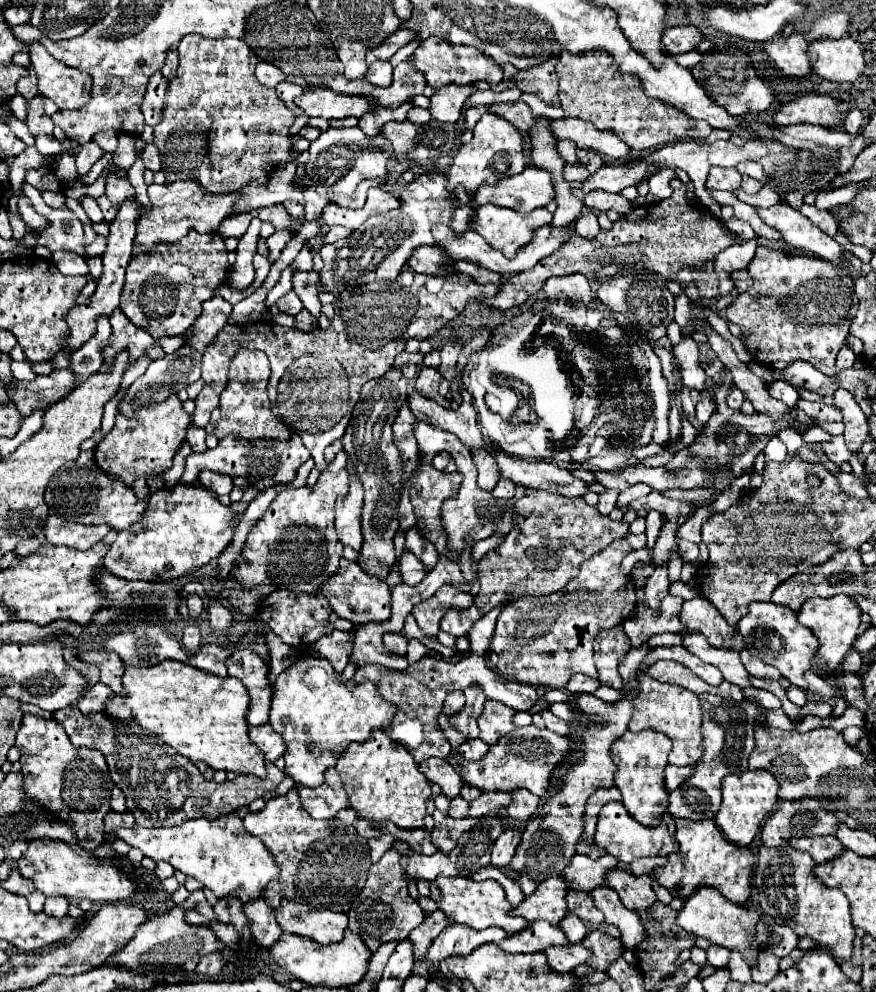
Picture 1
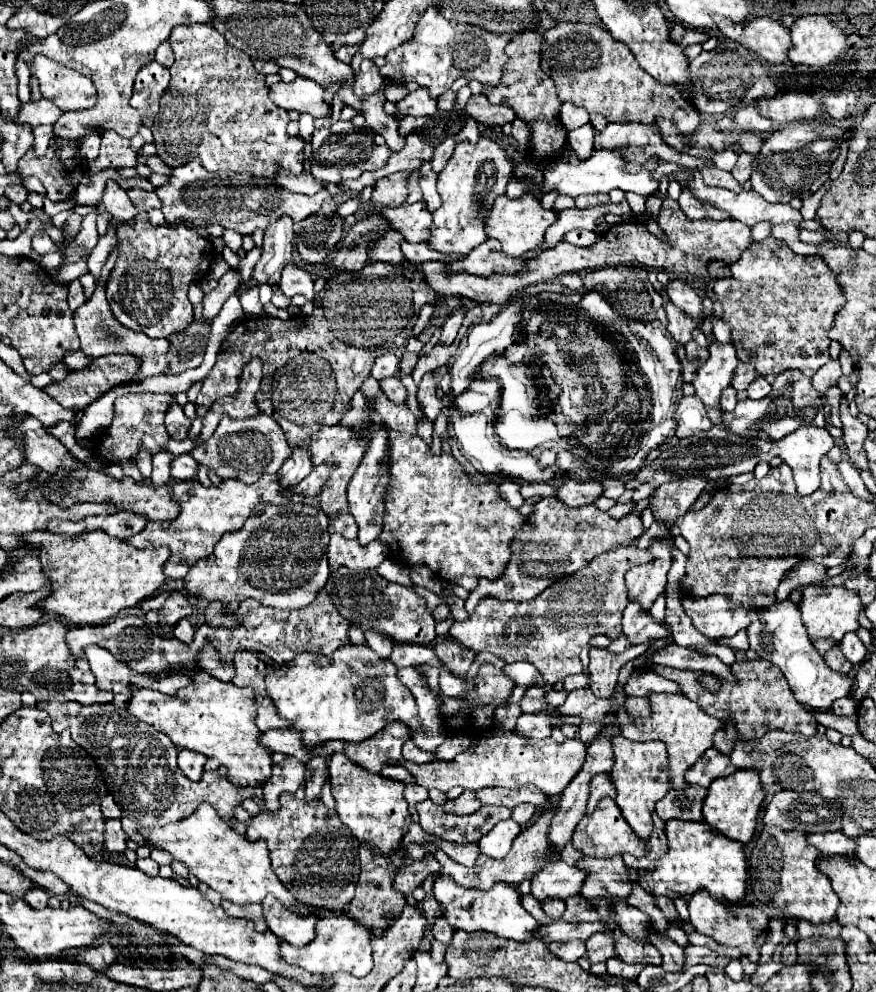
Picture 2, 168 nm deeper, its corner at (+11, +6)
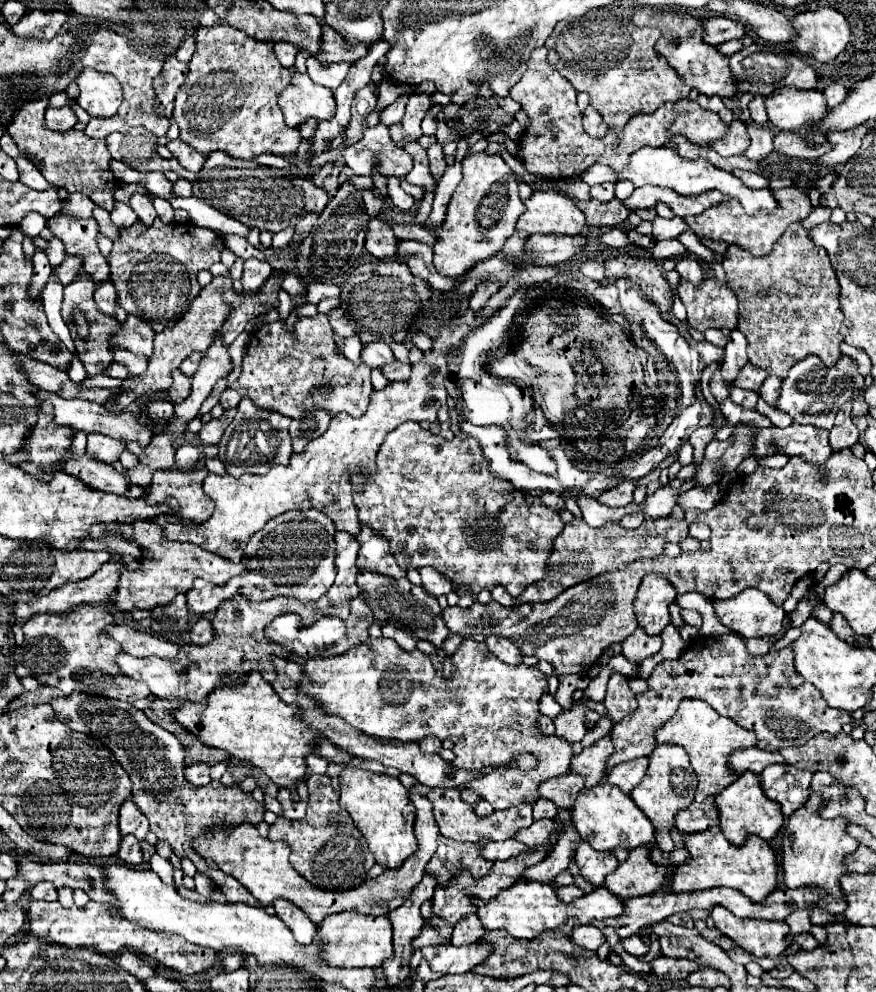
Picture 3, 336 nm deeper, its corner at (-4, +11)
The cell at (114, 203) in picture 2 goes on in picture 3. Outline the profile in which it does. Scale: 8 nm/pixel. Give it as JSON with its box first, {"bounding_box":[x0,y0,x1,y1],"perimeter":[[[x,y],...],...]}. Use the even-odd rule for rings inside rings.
{"bounding_box":[129,192,157,226],"perimeter":[[[135,192],[131,196],[131,200],[129,200],[129,206],[135,210],[135,214],[139,216],[139,220],[143,220],[143,224],[147,224],[147,226],[157,218],[157,212],[155,212],[155,208],[151,204],[151,198],[147,194]]]}

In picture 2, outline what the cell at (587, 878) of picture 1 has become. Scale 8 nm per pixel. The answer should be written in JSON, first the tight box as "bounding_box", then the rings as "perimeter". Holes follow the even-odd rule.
{"bounding_box":[578,857,632,901],"perimeter":[[[622,857],[610,859],[588,859],[578,861],[578,867],[588,871],[588,881],[584,881],[582,895],[592,901],[596,897],[618,897],[626,899],[632,891],[630,869],[624,865]]]}

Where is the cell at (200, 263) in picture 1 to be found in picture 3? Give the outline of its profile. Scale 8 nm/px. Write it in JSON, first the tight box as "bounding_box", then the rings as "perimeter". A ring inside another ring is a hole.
{"bounding_box":[109,218,223,332],"perimeter":[[[157,218],[151,226],[137,220],[131,228],[121,230],[121,238],[113,244],[109,256],[111,280],[117,290],[117,302],[129,314],[141,318],[155,332],[175,324],[187,312],[201,286],[197,282],[199,270],[209,270],[219,262],[223,240],[217,232],[195,224],[165,224]]]}

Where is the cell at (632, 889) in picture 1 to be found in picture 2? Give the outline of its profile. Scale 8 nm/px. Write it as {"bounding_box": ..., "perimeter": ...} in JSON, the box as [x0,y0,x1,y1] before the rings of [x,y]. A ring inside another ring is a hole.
{"bounding_box":[652,919,684,973],"perimeter":[[[666,919],[654,921],[652,927],[656,929],[652,933],[652,945],[662,953],[662,969],[666,973],[680,973],[684,971],[684,949],[680,945],[676,945],[672,939],[666,937]]]}

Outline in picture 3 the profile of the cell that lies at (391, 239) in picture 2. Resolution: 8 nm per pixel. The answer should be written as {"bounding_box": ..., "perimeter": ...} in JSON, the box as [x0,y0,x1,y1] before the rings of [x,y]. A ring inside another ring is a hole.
{"bounding_box":[365,220,399,260],"perimeter":[[[383,220],[369,222],[365,248],[371,256],[375,256],[377,260],[397,258],[397,246],[399,246],[399,240],[393,236],[393,230],[389,224],[385,224]]]}

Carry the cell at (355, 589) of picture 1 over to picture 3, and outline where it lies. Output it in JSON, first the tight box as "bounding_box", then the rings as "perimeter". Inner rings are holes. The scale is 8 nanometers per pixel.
{"bounding_box":[365,578,449,648],"perimeter":[[[407,578],[389,580],[389,584],[385,584],[385,592],[381,596],[371,596],[369,594],[365,598],[365,602],[369,604],[369,608],[373,610],[373,616],[379,622],[399,622],[397,628],[407,630],[407,632],[413,632],[417,638],[429,640],[437,648],[441,648],[441,644],[449,636],[449,628],[445,626],[443,610],[439,608],[437,598],[431,596],[431,594],[427,594],[423,586],[411,584]]]}

